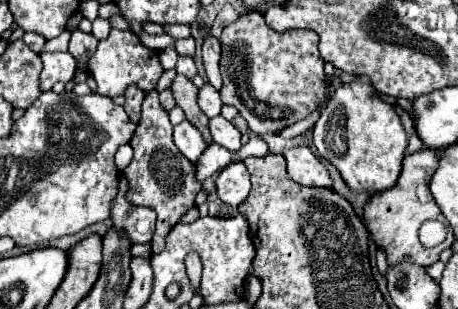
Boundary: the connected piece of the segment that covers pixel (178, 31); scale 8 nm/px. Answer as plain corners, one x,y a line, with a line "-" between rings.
166,24
162,28
164,28
164,34
172,36
172,38
188,38
190,36
190,26
188,24

